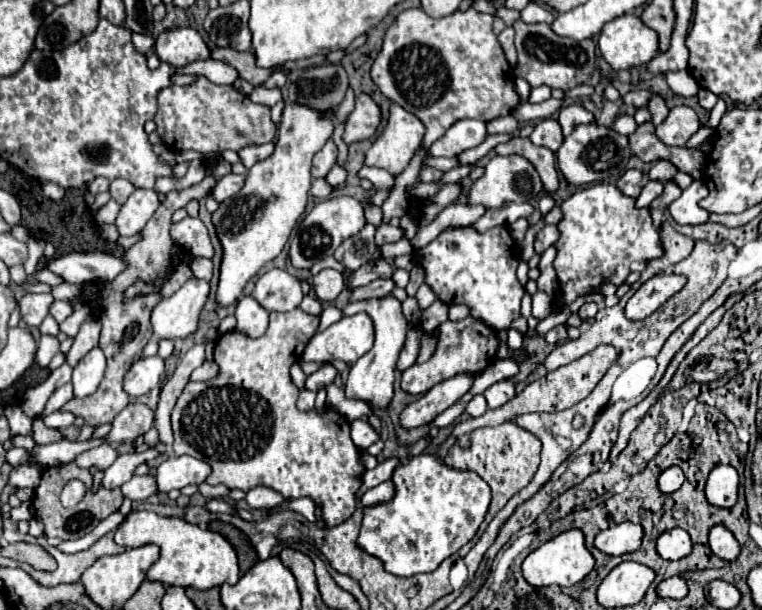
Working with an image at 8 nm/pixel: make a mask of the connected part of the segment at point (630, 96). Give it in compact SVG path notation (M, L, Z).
M632 90L632 92L628 92L628 94L622 96L622 102L624 102L624 104L632 104L632 106L636 106L636 108L642 108L642 106L648 104L650 96L652 96L652 94L650 94L648 90Z

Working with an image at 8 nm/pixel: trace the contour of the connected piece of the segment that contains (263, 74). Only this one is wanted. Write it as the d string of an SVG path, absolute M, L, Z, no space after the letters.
M216 48L216 50L212 50L212 58L234 66L238 70L240 78L250 82L252 86L264 84L268 80L268 76L276 70L276 68L262 70L260 66L256 66L254 52L238 52L238 50L232 50L232 48Z

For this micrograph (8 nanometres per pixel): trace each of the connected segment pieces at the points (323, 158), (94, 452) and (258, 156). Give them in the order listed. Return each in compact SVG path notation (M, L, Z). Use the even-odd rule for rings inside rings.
M328 140L324 144L324 148L314 156L314 162L312 162L312 178L324 178L328 174L328 170L336 164L336 144L332 140Z
M102 444L98 448L86 450L80 456L74 458L74 464L80 468L90 468L96 466L98 470L106 470L112 464L112 446L110 444Z
M260 144L260 146L248 146L244 150L240 150L241 162L247 169L250 169L256 162L266 160L270 154L274 152L274 144Z

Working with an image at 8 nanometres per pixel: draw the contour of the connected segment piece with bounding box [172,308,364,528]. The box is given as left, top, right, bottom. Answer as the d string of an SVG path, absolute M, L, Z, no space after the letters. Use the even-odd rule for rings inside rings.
M294 308L290 312L270 312L270 326L260 338L248 338L238 330L222 334L214 348L216 362L204 362L190 376L190 380L206 382L190 382L172 410L172 448L176 456L188 454L210 464L212 474L206 480L208 484L224 484L244 492L256 486L268 486L286 498L310 496L318 506L322 506L326 526L332 528L348 520L356 510L354 492L362 482L364 468L360 464L360 450L350 438L350 422L340 412L302 412L296 406L298 388L292 384L288 370L300 360L306 344L318 332L318 326L320 316L312 316L300 308Z

